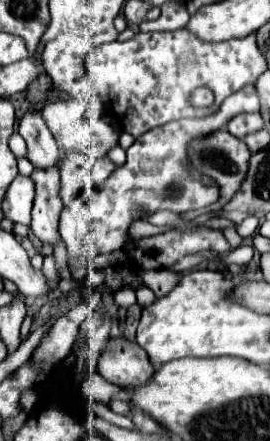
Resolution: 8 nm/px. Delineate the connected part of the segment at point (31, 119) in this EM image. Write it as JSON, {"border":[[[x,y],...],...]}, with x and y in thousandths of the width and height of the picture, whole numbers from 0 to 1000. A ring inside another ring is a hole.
{"border":[[[100,256],[70,279],[70,302],[100,324],[100,361],[130,383],[174,383],[211,370],[219,333],[144,256]]]}

